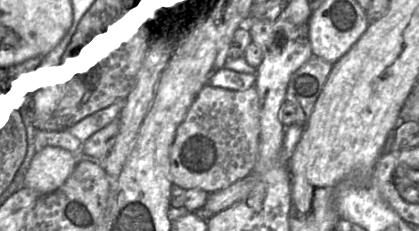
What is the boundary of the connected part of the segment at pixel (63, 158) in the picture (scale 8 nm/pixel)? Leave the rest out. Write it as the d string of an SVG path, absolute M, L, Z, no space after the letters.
M46 146L33 156L24 185L45 195L59 188L73 172L78 156L66 149Z

